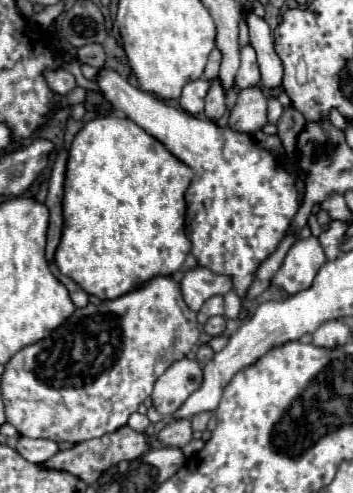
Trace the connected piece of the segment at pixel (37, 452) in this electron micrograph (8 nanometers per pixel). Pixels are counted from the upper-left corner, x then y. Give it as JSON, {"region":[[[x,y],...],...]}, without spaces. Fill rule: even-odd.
{"region":[[[24,436],[20,438],[16,450],[20,452],[20,456],[24,456],[32,464],[44,464],[46,460],[50,460],[54,454],[60,452],[58,444],[52,440],[42,440],[42,438],[32,440],[32,438],[24,438]]]}

